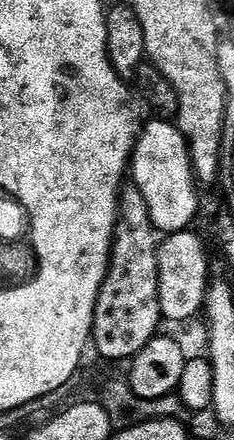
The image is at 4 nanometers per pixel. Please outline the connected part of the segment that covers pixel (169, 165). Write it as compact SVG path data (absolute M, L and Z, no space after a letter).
M150 120L141 127L138 140L134 144L134 153L128 167L132 175L132 185L140 188L140 196L144 196L144 204L148 204L148 216L152 216L152 224L159 235L175 234L181 230L189 230L195 224L194 217L198 214L199 183L195 179L189 145L178 127L170 120Z

